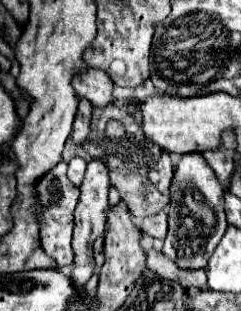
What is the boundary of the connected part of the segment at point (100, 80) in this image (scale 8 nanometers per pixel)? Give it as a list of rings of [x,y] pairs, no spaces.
[[[89,67],[85,73],[73,79],[73,89],[99,109],[107,107],[113,101],[113,81],[107,73],[101,73],[101,69]]]

